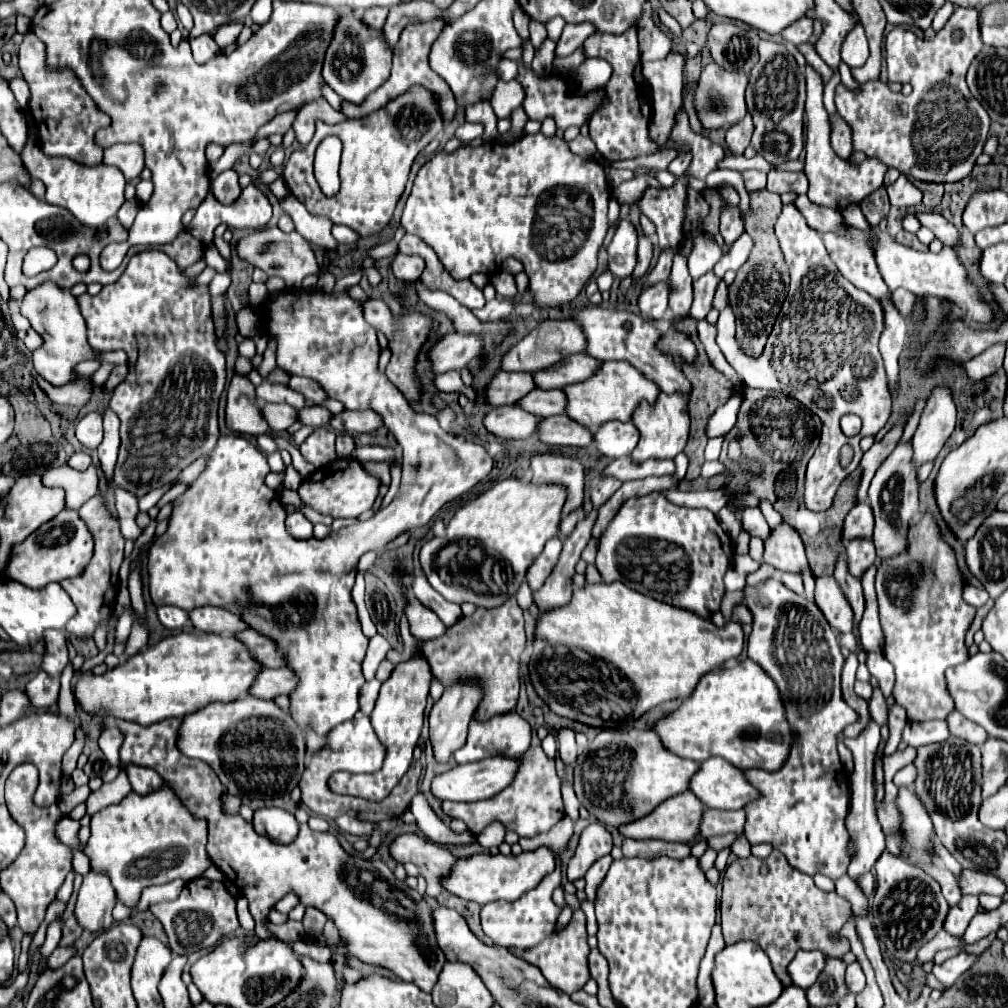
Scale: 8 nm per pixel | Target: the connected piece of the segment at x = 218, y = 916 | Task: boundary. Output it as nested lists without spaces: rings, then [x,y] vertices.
[[[196,878],[188,882],[174,902],[156,904],[150,908],[150,912],[162,922],[170,940],[170,950],[184,956],[214,946],[220,938],[230,936],[240,928],[236,916],[236,898],[226,890],[224,882],[214,882],[206,878]]]

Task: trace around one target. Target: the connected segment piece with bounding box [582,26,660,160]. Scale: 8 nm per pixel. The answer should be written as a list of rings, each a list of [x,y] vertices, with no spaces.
[[[630,26],[622,34],[592,34],[584,42],[586,58],[602,58],[612,66],[612,78],[606,86],[606,100],[598,106],[590,120],[590,138],[594,140],[598,152],[608,160],[626,160],[636,156],[654,154],[660,150],[648,134],[650,124],[650,92],[644,92],[646,82],[642,76],[640,50],[638,50],[638,28]]]

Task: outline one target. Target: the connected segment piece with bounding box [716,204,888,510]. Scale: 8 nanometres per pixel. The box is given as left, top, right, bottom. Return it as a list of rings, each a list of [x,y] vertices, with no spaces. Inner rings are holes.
[[[794,204],[784,206],[776,222],[776,236],[786,256],[786,264],[790,266],[790,288],[778,322],[768,336],[766,350],[760,358],[750,358],[738,350],[734,314],[730,308],[720,312],[716,342],[726,360],[744,378],[746,386],[784,392],[800,400],[822,420],[820,446],[808,462],[804,494],[808,508],[822,510],[832,504],[840,482],[858,468],[862,458],[862,450],[858,448],[862,434],[846,438],[838,424],[840,416],[848,412],[864,416],[864,426],[884,426],[888,420],[888,386],[878,352],[878,338],[884,328],[882,308],[868,292],[858,292],[852,284],[846,284],[846,278],[828,260],[822,236],[806,224]],[[826,288],[830,288],[830,318],[820,318],[822,308],[826,308]],[[844,444],[854,448],[854,460],[848,468],[842,468],[838,462]]]

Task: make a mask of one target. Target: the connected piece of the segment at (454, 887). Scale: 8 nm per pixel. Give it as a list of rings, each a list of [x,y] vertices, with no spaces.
[[[540,846],[538,850],[532,852],[522,852],[520,856],[502,856],[502,854],[476,854],[472,858],[462,858],[454,866],[452,874],[442,880],[444,888],[464,900],[474,900],[478,904],[488,904],[494,900],[508,900],[514,902],[528,890],[536,888],[542,878],[556,868],[556,854],[548,846]]]

